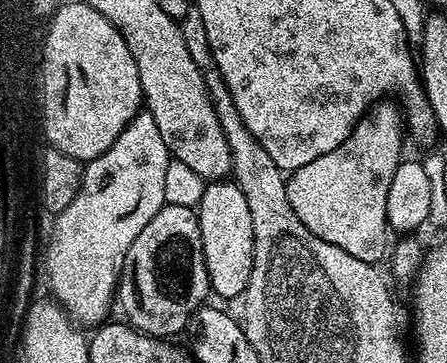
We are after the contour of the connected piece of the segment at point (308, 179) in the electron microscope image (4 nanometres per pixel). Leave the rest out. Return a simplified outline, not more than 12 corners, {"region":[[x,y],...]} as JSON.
{"region":[[373,102],[287,175],[290,208],[358,260],[390,250],[405,111]]}

